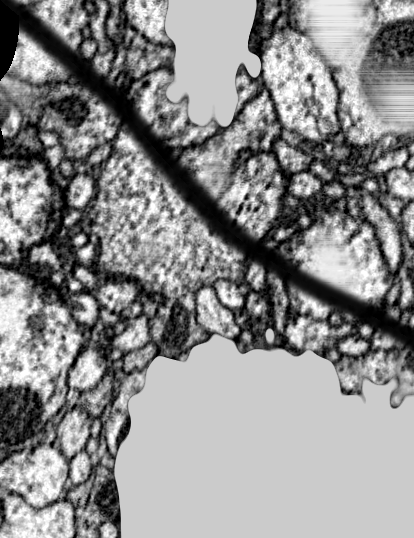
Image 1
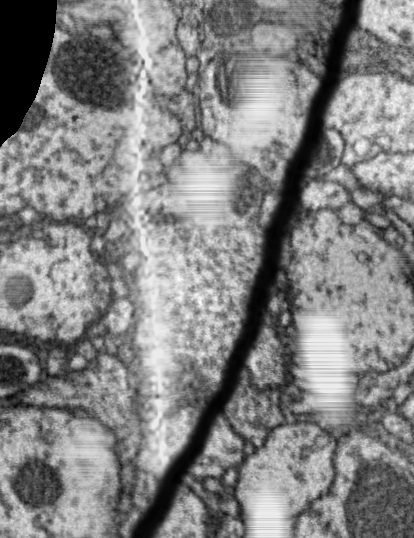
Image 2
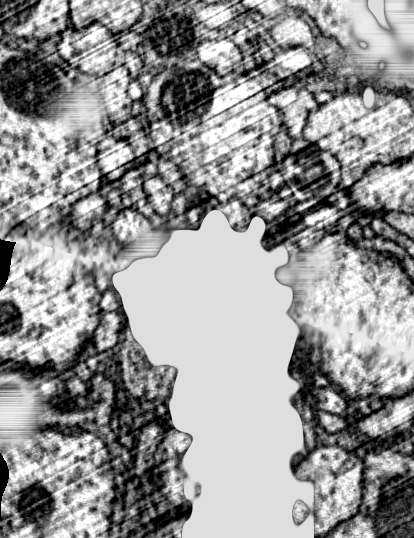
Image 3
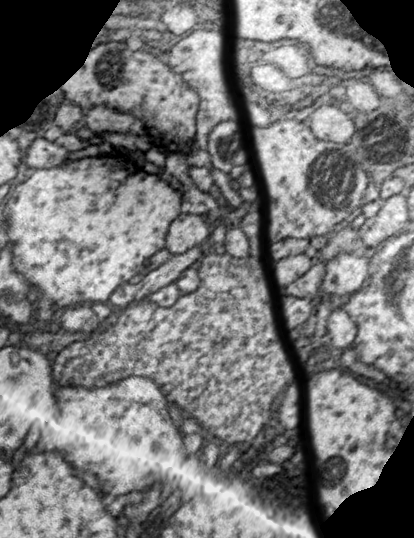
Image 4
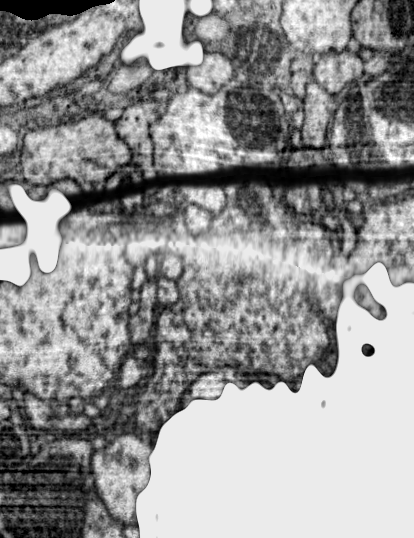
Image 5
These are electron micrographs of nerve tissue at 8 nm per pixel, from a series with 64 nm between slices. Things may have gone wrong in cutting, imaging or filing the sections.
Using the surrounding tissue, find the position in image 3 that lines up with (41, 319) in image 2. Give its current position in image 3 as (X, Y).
(30, 342)

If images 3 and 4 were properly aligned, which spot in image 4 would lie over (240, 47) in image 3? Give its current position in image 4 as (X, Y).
(324, 104)

